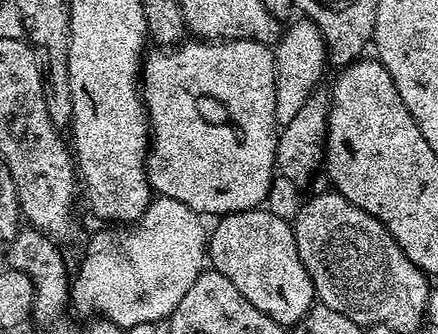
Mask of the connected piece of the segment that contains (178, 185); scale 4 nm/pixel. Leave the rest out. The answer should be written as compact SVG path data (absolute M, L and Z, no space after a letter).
M189 39L179 46L160 46L149 51L142 60L142 95L144 106L148 109L148 127L150 143L148 145L148 184L156 196L174 198L190 210L199 212L201 217L219 218L231 212L245 212L251 208L259 208L265 203L271 182L277 175L276 170L276 138L278 125L274 106L276 105L276 57L273 49L267 44L259 44L253 40L201 40Z

